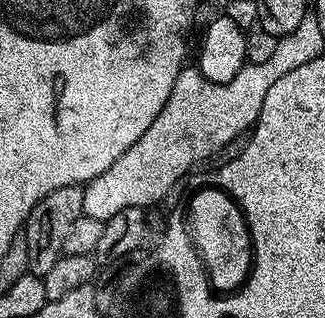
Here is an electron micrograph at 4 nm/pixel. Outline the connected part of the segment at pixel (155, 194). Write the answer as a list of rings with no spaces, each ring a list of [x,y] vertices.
[[[248,65],[242,67],[240,73],[236,73],[236,77],[232,77],[232,81],[227,83],[208,81],[198,71],[197,66],[183,66],[176,77],[176,85],[172,85],[172,93],[168,93],[168,101],[164,109],[160,109],[156,121],[148,125],[144,137],[140,137],[140,141],[136,141],[132,149],[116,157],[116,161],[112,161],[110,168],[100,173],[100,177],[96,177],[91,183],[82,187],[84,193],[82,213],[105,221],[116,217],[120,209],[133,207],[150,209],[153,203],[160,202],[177,185],[178,179],[185,180],[195,170],[193,167],[197,163],[202,163],[205,159],[209,160],[216,152],[222,150],[224,145],[228,145],[228,141],[232,141],[237,135],[249,132],[258,119],[267,93],[266,87],[262,87],[262,71],[252,71]]]

